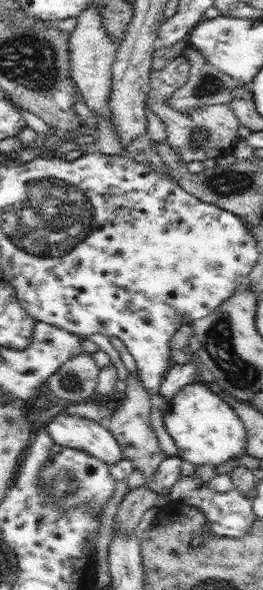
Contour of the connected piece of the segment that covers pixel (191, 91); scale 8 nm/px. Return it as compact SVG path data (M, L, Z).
M190 44L185 47L183 55L187 56L188 61L191 63L190 75L184 87L178 88L169 99L172 108L182 113L188 113L191 110L199 110L201 107L209 107L210 105L230 105L233 91L237 88L236 80L211 66L206 58Z

